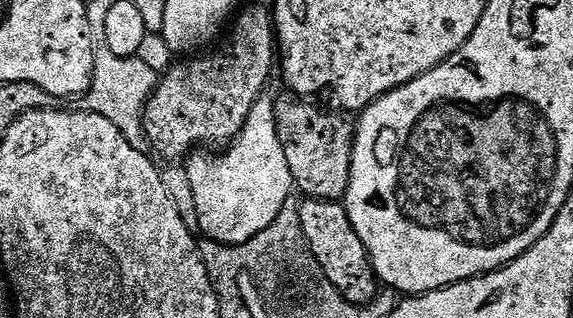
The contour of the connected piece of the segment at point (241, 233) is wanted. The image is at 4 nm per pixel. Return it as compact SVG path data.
M264 93L259 96L249 113L245 127L232 145L219 156L215 151L201 149L192 152L185 161L184 173L192 188L194 209L197 211L198 232L206 240L221 245L241 245L259 235L280 214L281 208L292 198L294 183L285 157L284 146L281 145L276 125L274 96Z

